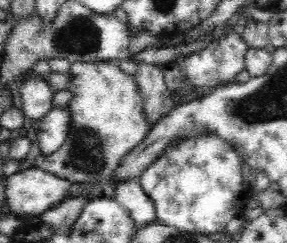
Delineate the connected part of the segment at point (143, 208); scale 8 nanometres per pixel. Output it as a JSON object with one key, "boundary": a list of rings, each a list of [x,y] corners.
{"boundary":[[[139,177],[114,187],[114,199],[125,209],[136,227],[155,222],[153,201],[145,194]]]}

